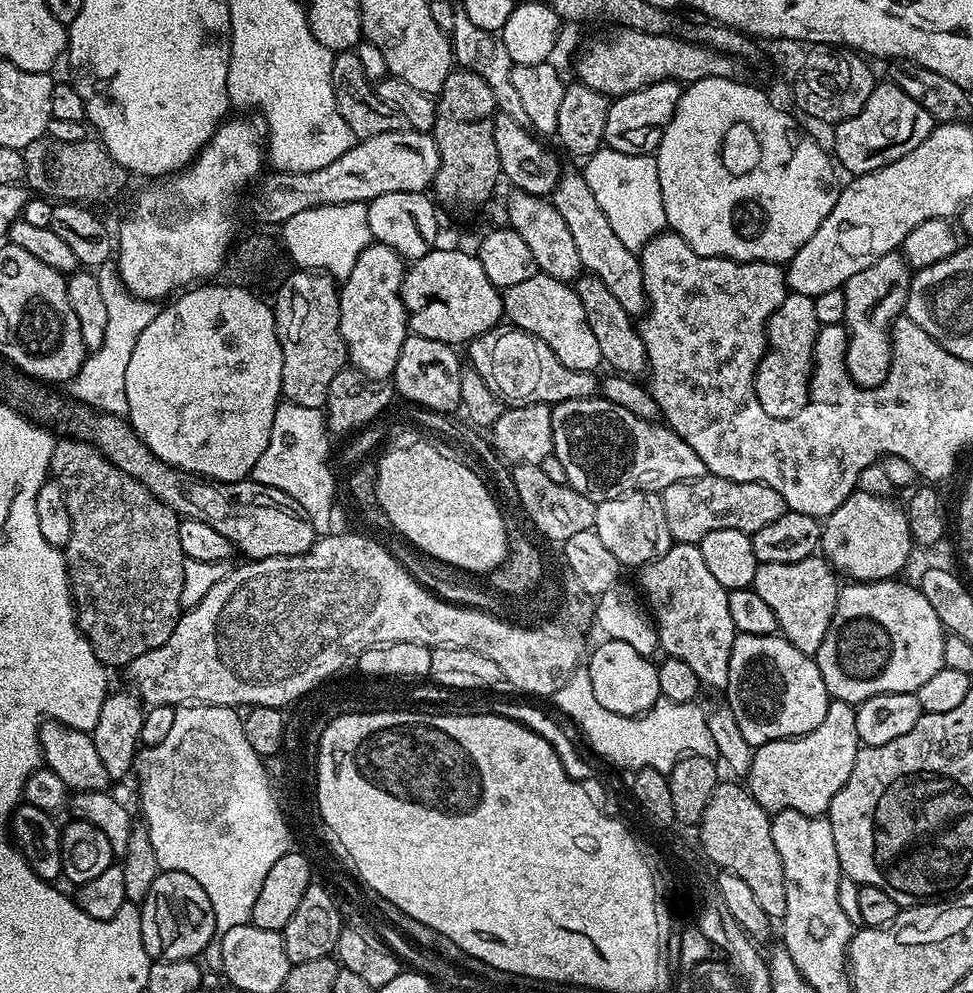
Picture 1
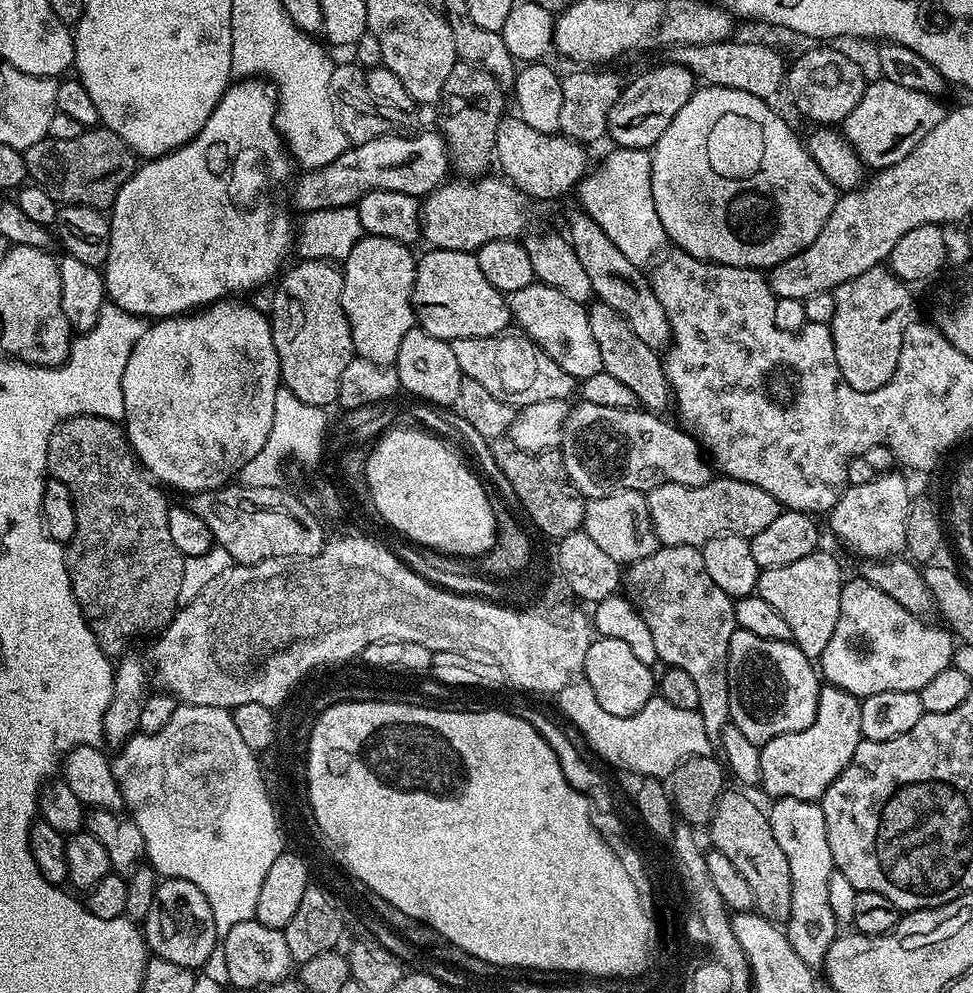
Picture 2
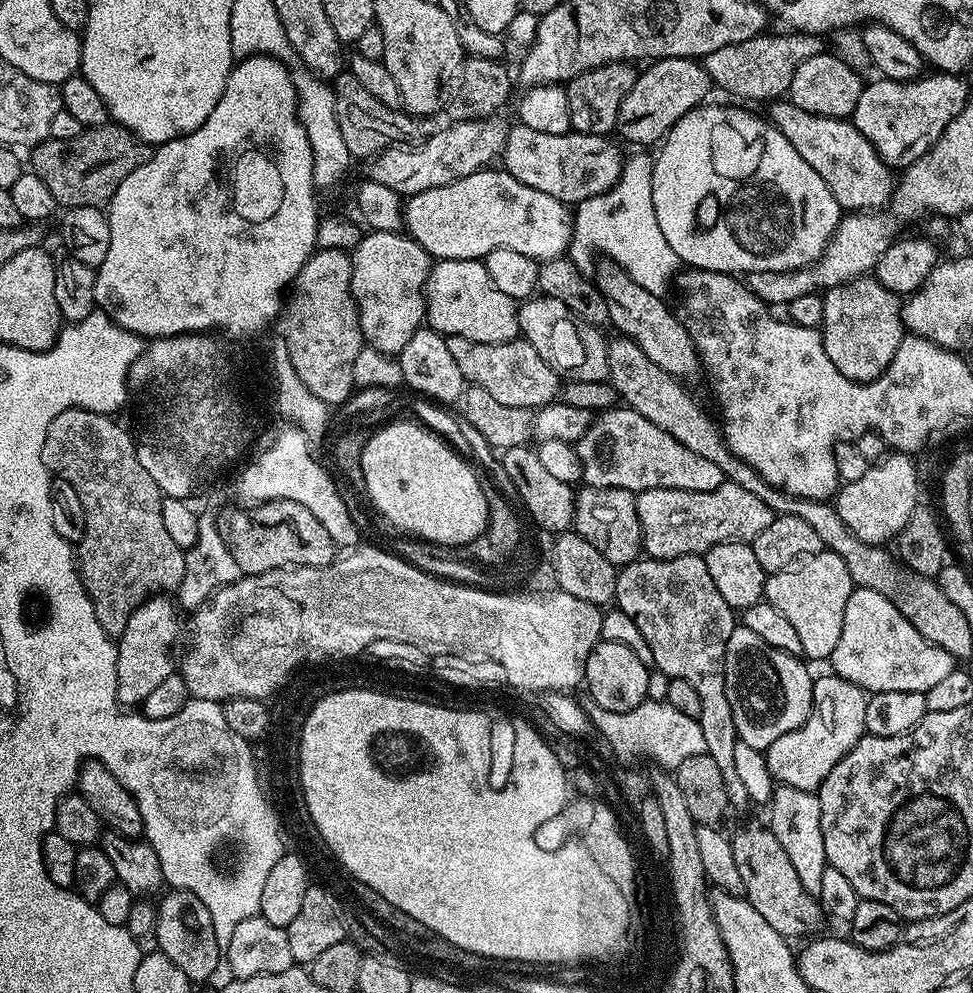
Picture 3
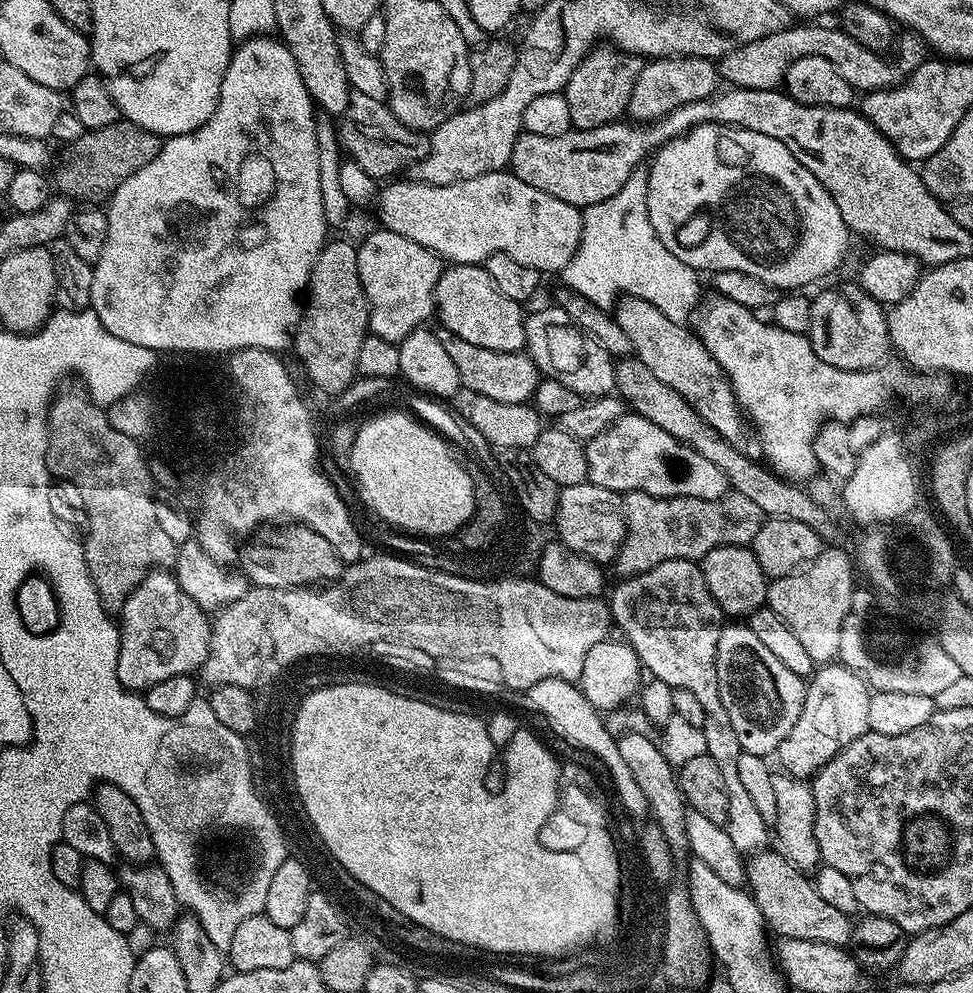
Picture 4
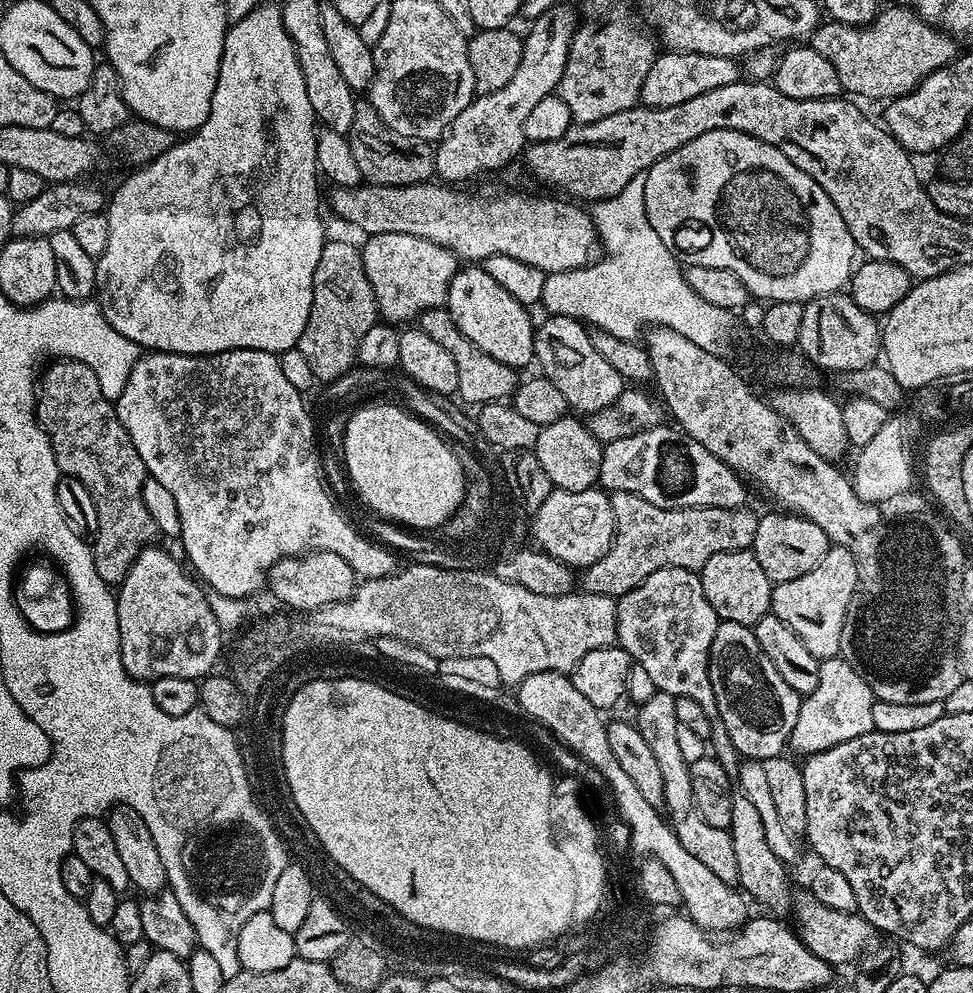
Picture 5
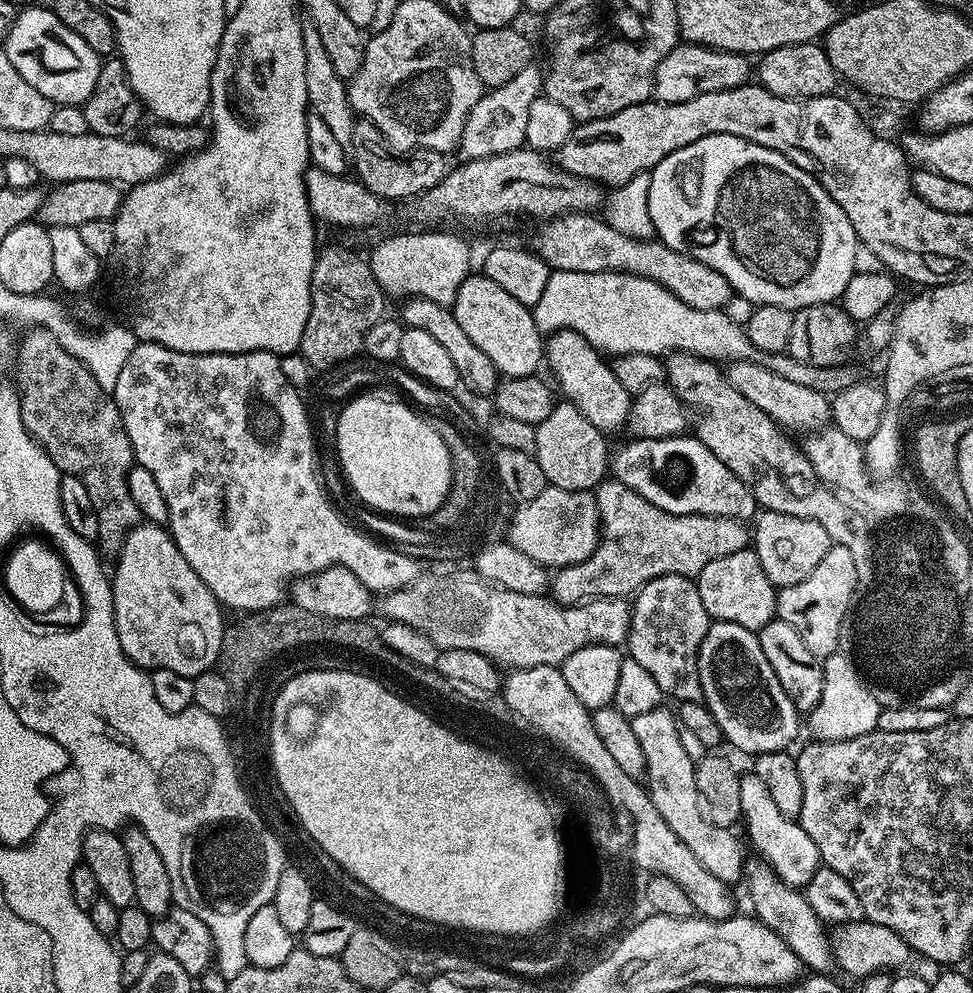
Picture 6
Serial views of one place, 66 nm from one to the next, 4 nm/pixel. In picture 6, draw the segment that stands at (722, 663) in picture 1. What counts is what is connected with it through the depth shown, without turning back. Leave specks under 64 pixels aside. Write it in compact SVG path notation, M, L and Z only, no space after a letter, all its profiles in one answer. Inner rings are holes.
M673 572L654 578L631 597L630 607L627 655L654 676L665 697L673 696L676 702L703 701L696 656L700 653L702 638L706 638L708 633L710 618L706 606L702 606L695 579ZM759 858L749 859L745 863L743 879L748 880L748 896L752 899L753 908L751 911L756 919L770 926L770 930L774 930L774 934L778 934L778 938L782 938L782 942L786 942L786 946L794 950L805 969L816 974L831 973L834 968L831 945L826 932L824 936L825 927L811 908L805 893L779 880L771 868Z

